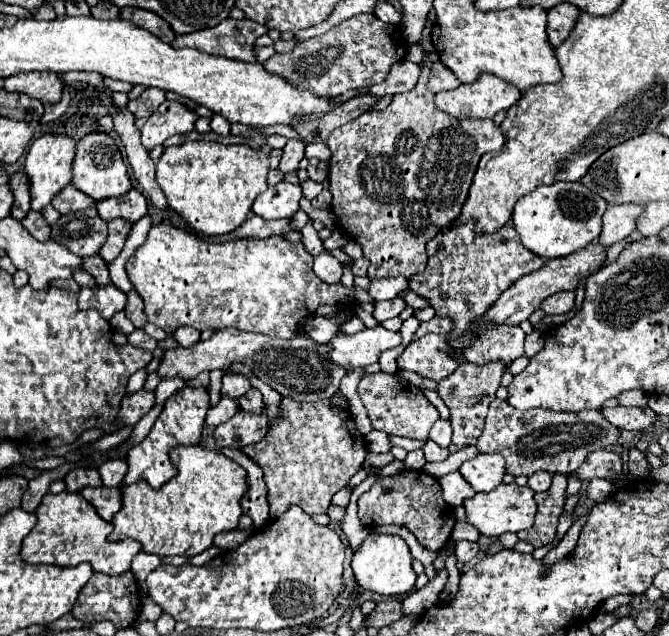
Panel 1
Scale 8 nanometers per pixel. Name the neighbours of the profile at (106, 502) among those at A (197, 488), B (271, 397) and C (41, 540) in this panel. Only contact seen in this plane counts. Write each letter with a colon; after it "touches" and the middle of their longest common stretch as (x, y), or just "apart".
A: touches (121, 506)
B: apart
C: touches (94, 508)

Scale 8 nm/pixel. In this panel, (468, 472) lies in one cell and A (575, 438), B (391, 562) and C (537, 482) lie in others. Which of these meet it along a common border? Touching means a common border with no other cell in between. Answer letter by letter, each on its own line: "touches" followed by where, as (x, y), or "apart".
A: touches (497, 453)
B: apart
C: apart

